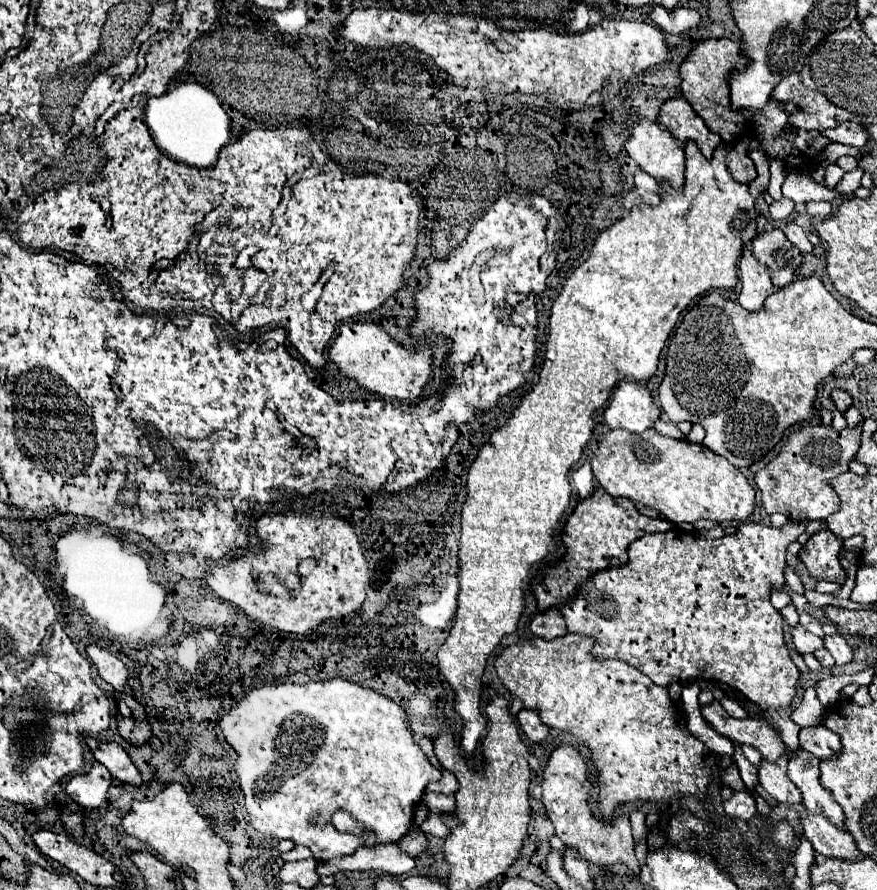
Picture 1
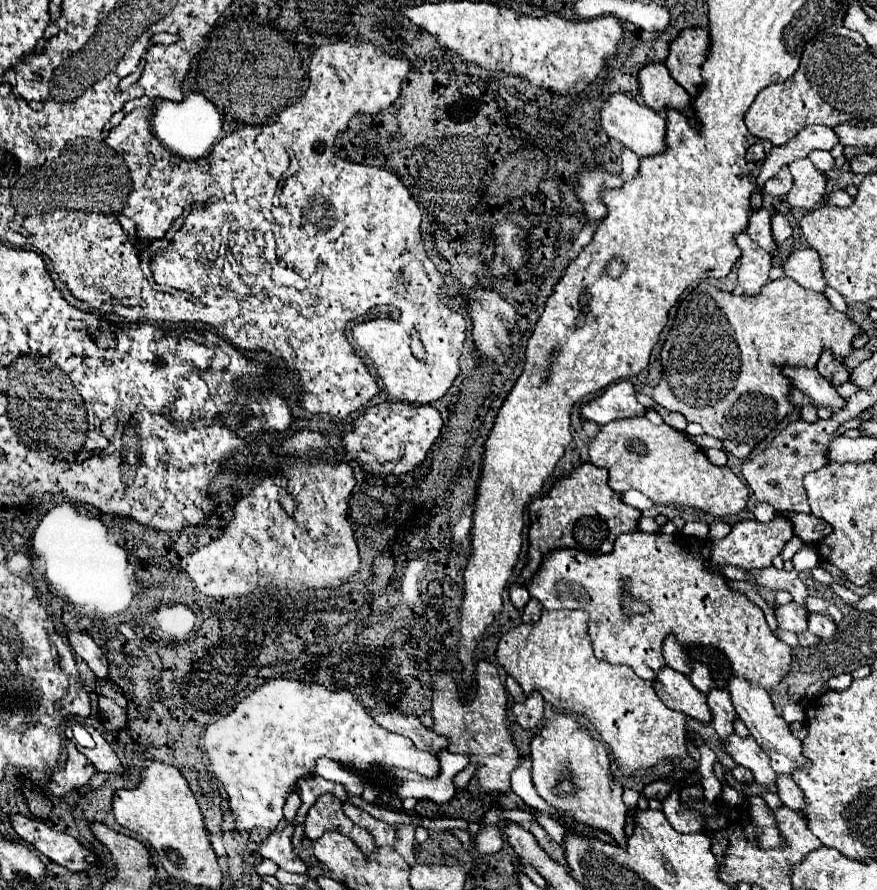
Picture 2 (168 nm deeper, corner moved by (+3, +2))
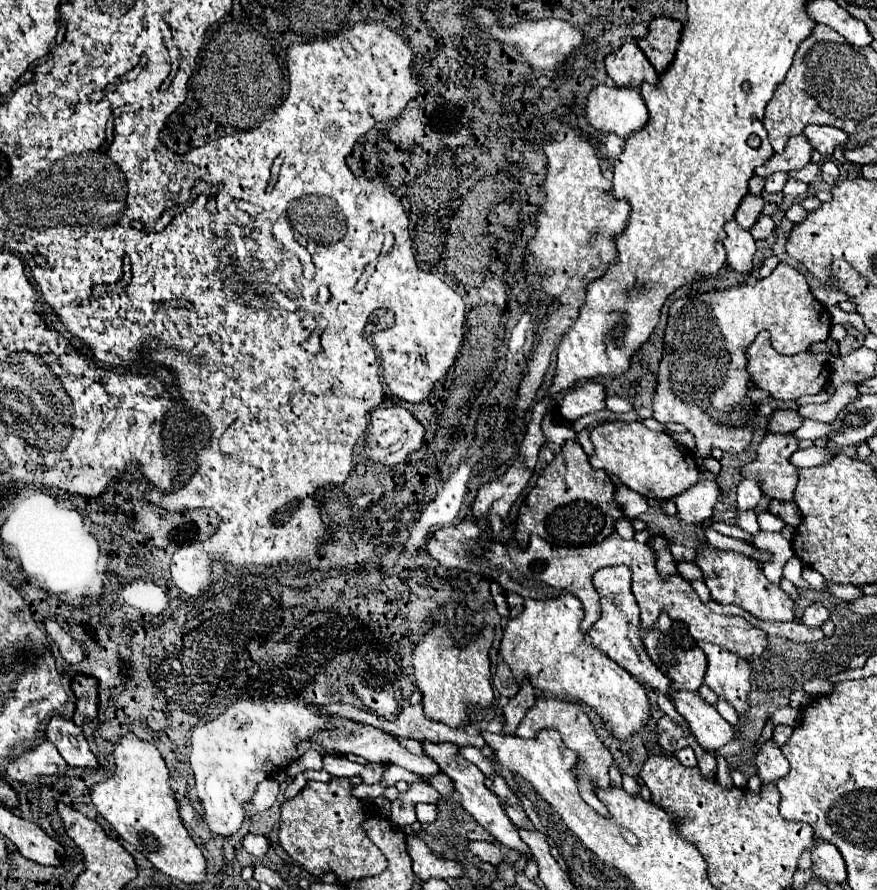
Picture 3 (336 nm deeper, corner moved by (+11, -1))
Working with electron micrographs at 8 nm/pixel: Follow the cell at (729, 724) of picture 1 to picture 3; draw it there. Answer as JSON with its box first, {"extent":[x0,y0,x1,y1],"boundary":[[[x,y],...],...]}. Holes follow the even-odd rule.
{"extent":[590,565,672,697],"boundary":[[[624,565],[604,567],[594,573],[592,581],[596,585],[596,591],[600,593],[600,605],[602,605],[602,615],[590,629],[592,643],[600,651],[604,651],[612,661],[616,661],[620,667],[624,667],[638,683],[652,687],[668,697],[668,687],[672,687],[672,681],[652,663],[652,659],[648,659],[648,653],[644,651],[644,645],[642,645],[642,635],[638,631],[640,609],[638,609],[636,597],[630,587],[630,569]]]}

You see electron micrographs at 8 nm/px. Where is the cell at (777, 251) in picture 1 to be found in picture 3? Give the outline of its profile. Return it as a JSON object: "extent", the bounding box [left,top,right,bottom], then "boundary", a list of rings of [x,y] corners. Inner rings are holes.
{"extent":[734,195,764,229],"boundary":[[[746,195],[746,197],[742,199],[736,215],[734,215],[736,223],[738,223],[740,227],[744,227],[744,229],[752,229],[754,223],[756,223],[756,219],[758,219],[760,213],[762,213],[762,205],[764,205],[764,203],[762,203],[762,197]]]}

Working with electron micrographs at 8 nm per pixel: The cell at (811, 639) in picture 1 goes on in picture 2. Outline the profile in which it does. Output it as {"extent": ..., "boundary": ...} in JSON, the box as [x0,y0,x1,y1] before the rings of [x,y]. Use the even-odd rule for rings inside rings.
{"extent":[774,602,808,632],"boundary":[[[788,602],[784,606],[776,606],[774,608],[774,616],[778,620],[778,626],[790,632],[806,632],[806,618],[808,618],[808,610],[802,608],[796,602]]]}

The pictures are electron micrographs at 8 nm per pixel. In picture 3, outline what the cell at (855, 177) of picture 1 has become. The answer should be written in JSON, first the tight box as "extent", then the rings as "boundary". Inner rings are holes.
{"extent":[766,171,790,193],"boundary":[[[779,171],[772,173],[770,177],[766,177],[766,191],[768,193],[778,193],[782,191],[782,187],[786,185],[786,182],[790,179],[787,172]]]}

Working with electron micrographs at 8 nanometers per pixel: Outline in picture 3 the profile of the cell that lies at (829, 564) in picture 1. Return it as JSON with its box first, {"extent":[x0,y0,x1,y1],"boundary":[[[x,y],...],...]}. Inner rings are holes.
{"extent":[768,501,804,527],"boundary":[[[770,501],[770,507],[768,507],[768,511],[772,513],[772,515],[776,515],[776,517],[780,517],[786,525],[790,525],[790,527],[798,527],[802,521],[804,521],[804,517],[800,515],[800,509],[794,505],[794,503],[780,503],[780,501]]]}

